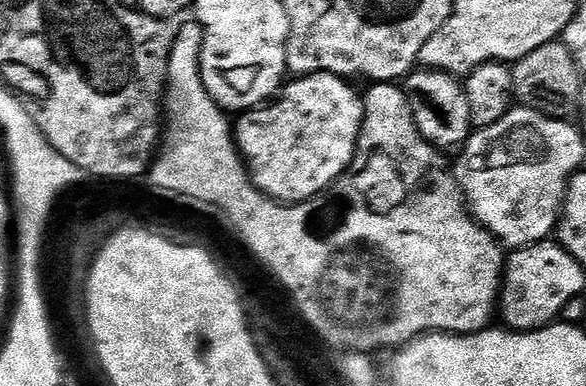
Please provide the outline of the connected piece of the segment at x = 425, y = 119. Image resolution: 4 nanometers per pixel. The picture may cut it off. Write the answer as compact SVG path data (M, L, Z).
M422 67L404 77L403 87L409 93L413 118L425 140L442 150L457 147L460 149L468 141L473 128L471 106L467 102L467 94L458 77L447 72L439 72L436 68Z

